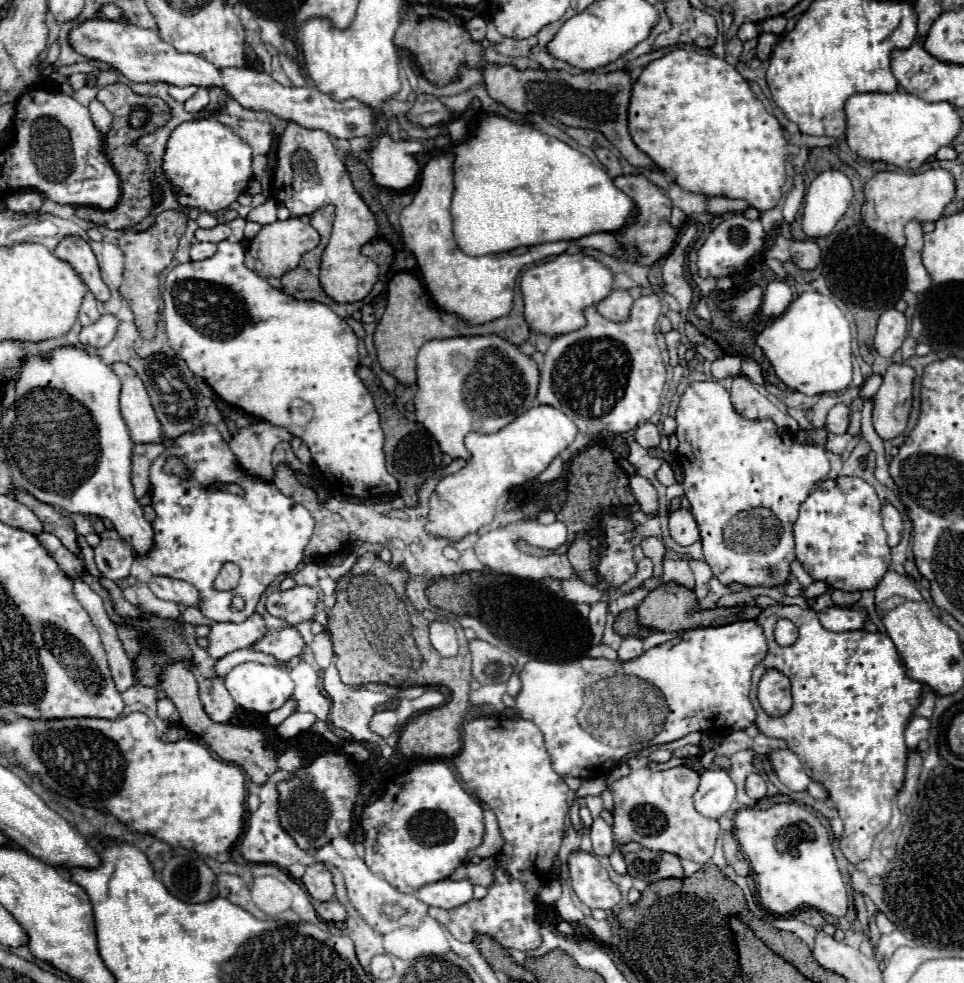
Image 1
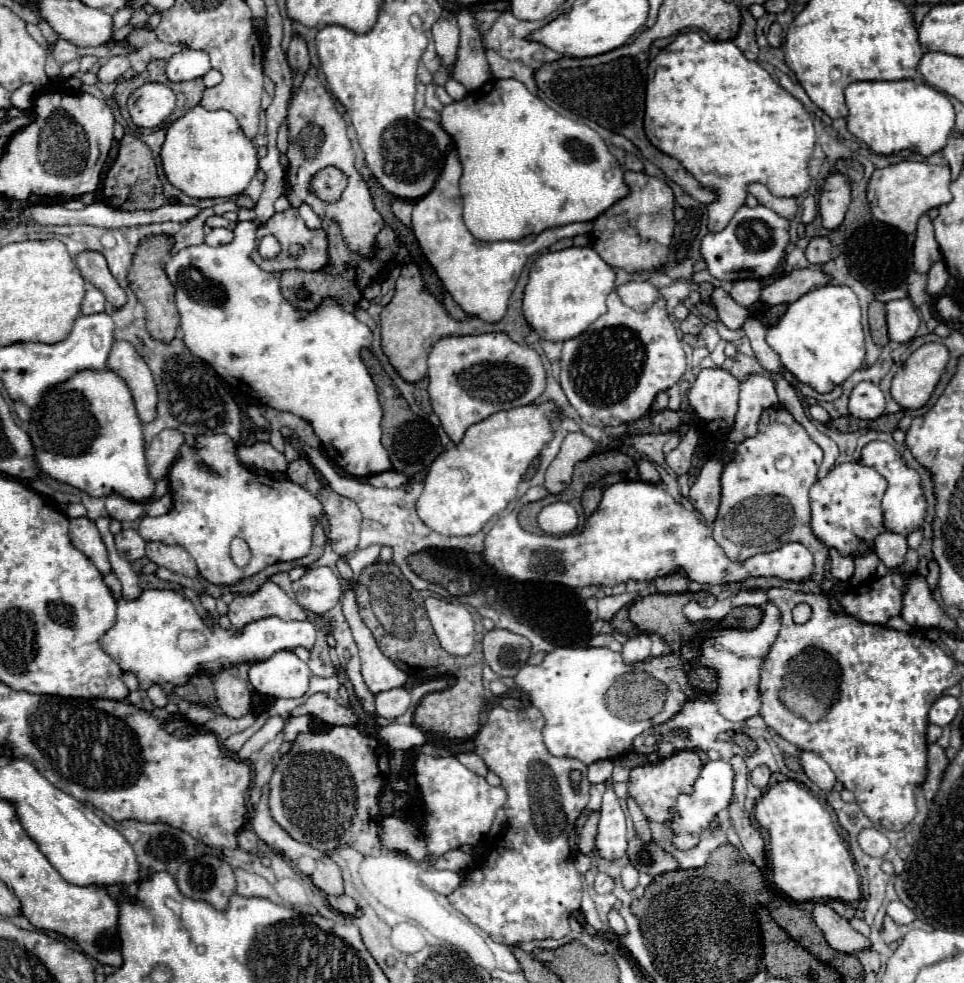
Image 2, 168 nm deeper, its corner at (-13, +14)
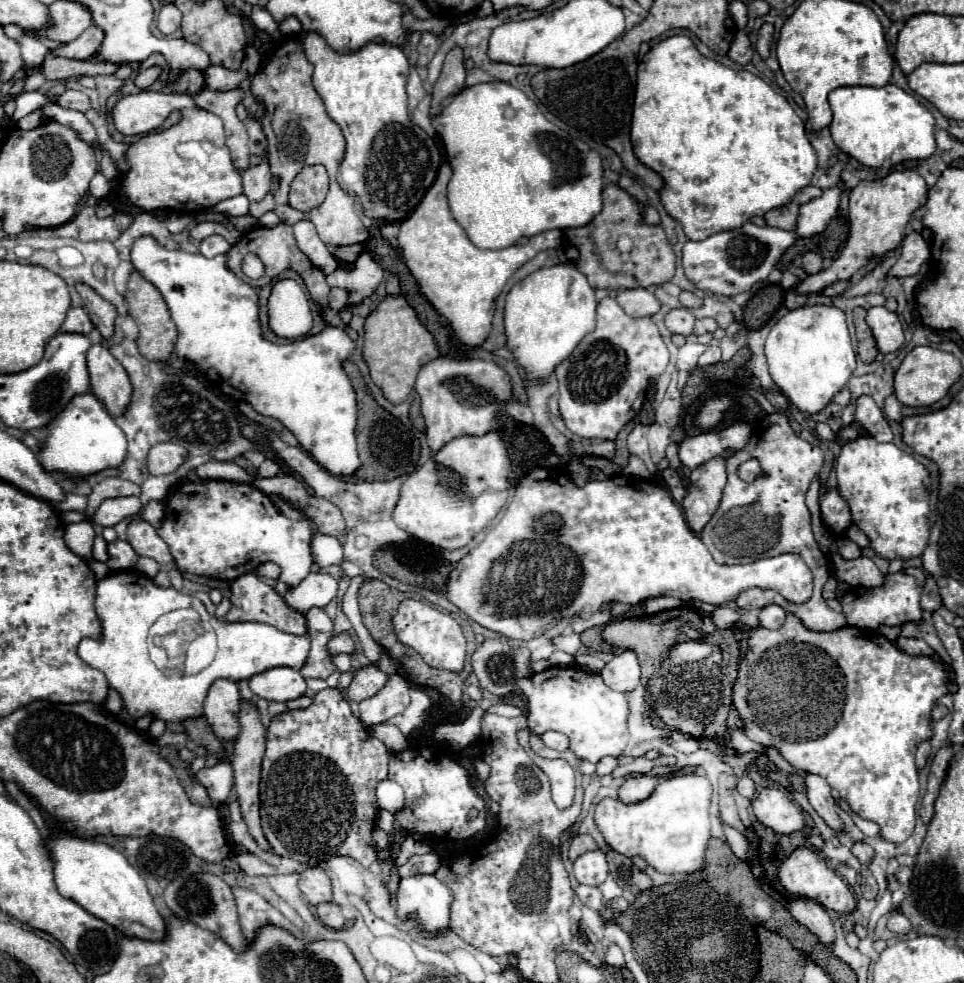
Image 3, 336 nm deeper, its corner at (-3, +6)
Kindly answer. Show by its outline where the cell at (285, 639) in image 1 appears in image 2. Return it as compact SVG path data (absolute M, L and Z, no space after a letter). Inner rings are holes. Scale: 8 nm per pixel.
M143 590L139 600L117 602L117 622L101 638L101 644L109 656L113 656L123 670L137 674L139 686L147 690L153 682L161 684L165 692L171 692L175 684L183 684L199 670L215 674L221 666L233 666L239 662L257 662L269 658L279 650L293 650L297 646L313 648L315 626L309 620L287 622L277 616L255 620L241 632L221 630L219 626L205 626L193 608L193 604L179 592L173 590ZM181 632L201 632L205 642L191 650L179 648Z

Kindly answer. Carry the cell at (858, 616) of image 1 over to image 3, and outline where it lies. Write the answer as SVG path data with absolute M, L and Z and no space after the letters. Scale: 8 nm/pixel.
M905 572L897 574L887 574L887 580L881 588L855 588L849 594L843 596L841 600L843 614L847 618L849 626L857 628L871 628L875 630L877 626L901 626L907 622L919 624L923 620L923 610L921 610L921 586L913 576L907 576Z

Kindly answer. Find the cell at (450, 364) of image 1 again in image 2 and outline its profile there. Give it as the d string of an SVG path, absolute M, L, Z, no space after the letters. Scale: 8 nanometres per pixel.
M505 332L439 338L429 352L429 396L449 438L459 444L469 426L499 410L535 402L545 390L541 356L527 344L513 342Z

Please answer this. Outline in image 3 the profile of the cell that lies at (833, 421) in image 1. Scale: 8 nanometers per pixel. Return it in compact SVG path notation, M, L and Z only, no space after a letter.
M861 396L857 400L857 422L863 424L869 430L869 434L879 442L891 442L893 440L893 432L891 432L887 418L883 416L879 406L869 396Z

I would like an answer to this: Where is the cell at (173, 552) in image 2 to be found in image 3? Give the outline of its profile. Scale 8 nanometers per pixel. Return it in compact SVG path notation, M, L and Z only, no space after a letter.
M133 518L127 528L127 542L139 556L149 556L159 564L173 564L169 546L157 534L157 530L143 518Z

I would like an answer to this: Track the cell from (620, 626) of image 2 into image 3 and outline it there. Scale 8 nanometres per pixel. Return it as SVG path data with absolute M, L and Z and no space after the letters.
M597 626L597 628L589 628L589 630L585 630L585 632L581 634L581 644L583 644L585 648L589 648L589 650L597 650L597 652L609 648L609 646L603 644L603 640L601 640L601 628L599 628L599 626Z

